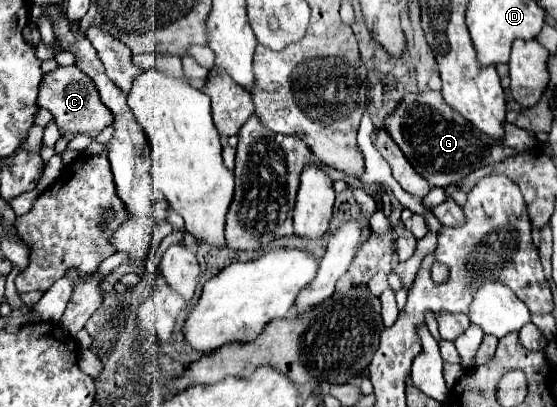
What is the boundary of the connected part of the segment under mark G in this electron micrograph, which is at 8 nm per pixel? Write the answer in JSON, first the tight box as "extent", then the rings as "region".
{"extent":[386,91,538,187],"region":[[[438,91],[406,95],[398,109],[386,119],[386,131],[390,133],[390,137],[398,143],[410,165],[414,165],[414,169],[432,187],[446,187],[460,181],[474,169],[498,163],[500,159],[512,157],[520,151],[528,151],[528,147],[538,147],[538,139],[532,137],[528,131],[518,129],[512,123],[506,123],[504,129],[506,137],[502,143],[486,137],[482,131],[476,131],[476,127],[472,127],[452,107],[448,107]]]}

